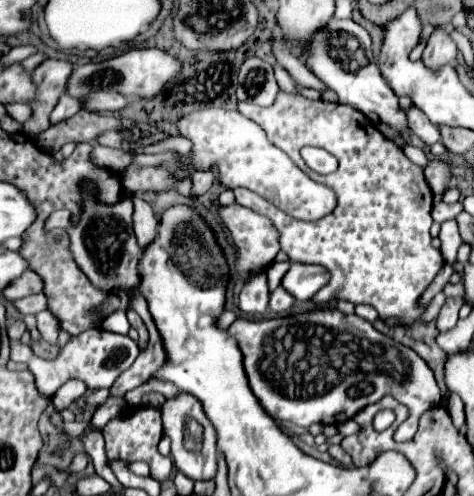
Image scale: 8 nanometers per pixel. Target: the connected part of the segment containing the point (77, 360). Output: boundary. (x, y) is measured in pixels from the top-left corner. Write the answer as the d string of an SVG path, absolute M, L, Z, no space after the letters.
M94 328L88 332L82 332L80 336L70 338L70 342L60 350L60 354L54 360L48 362L38 362L40 356L36 358L24 358L20 362L30 364L30 370L36 378L36 388L42 396L50 398L68 378L80 378L86 382L86 386L90 390L98 390L98 388L110 388L114 384L114 380L128 370L128 366L132 366L132 362L136 360L136 354L140 354L136 342L130 336L122 336L122 334L114 334L108 332L104 328Z

